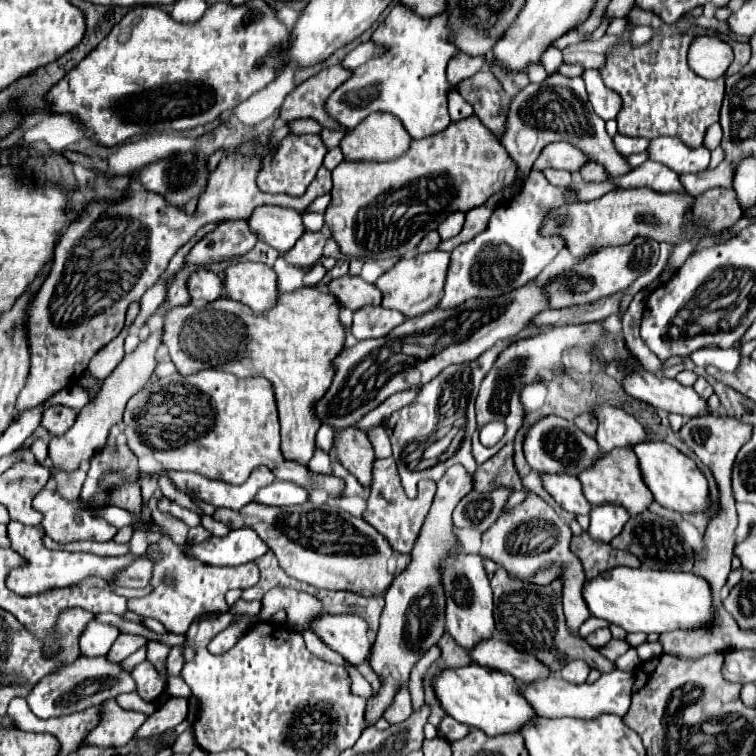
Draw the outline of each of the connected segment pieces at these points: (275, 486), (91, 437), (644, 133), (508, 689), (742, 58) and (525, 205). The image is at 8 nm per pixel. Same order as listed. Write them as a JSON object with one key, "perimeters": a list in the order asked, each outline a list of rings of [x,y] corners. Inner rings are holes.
{"perimeters":[[[[274,480],[272,484],[260,488],[260,492],[254,498],[254,502],[264,506],[296,506],[296,504],[304,504],[306,500],[308,500],[306,488],[280,480]]],[[[162,330],[150,334],[150,338],[146,342],[140,342],[140,346],[132,354],[126,354],[124,360],[118,364],[118,368],[104,380],[98,398],[82,408],[82,412],[78,414],[74,426],[66,434],[52,438],[52,442],[50,442],[50,458],[52,458],[56,468],[60,468],[60,470],[76,470],[82,462],[90,460],[96,454],[96,450],[100,450],[106,444],[106,436],[108,436],[112,424],[122,420],[122,412],[126,408],[126,402],[136,392],[140,392],[146,386],[146,382],[150,380],[150,376],[154,372],[154,366],[156,366],[154,356],[156,356],[156,350],[158,350],[160,344],[162,344]]],[[[634,8],[630,14],[630,30],[624,32],[624,44],[606,56],[606,66],[600,70],[608,88],[620,94],[622,110],[618,114],[618,132],[630,137],[678,136],[686,146],[702,146],[702,138],[710,124],[720,120],[720,106],[724,98],[724,78],[706,80],[694,74],[688,66],[688,48],[700,34],[710,30],[690,30],[684,36],[676,34],[676,26],[666,26],[656,14]],[[634,26],[652,26],[658,30],[652,42],[632,48],[630,34]]],[[[478,664],[440,670],[432,678],[432,690],[448,716],[470,728],[478,728],[488,736],[518,732],[524,724],[528,724],[528,720],[534,718],[532,706],[528,706],[512,676]]],[[[730,40],[730,46],[734,50],[734,62],[730,64],[726,76],[732,76],[732,74],[740,72],[740,68],[744,68],[744,64],[748,64],[748,60],[750,60],[750,44]]],[[[532,170],[524,180],[518,198],[500,204],[494,210],[488,228],[452,252],[446,288],[438,308],[454,308],[468,298],[502,296],[534,280],[564,248],[560,236],[542,236],[540,224],[544,224],[544,216],[570,202],[576,202],[576,194],[570,188],[552,186],[542,172]]]]}

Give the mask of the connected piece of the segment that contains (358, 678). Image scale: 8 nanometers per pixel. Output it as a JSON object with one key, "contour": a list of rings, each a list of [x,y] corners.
{"contour":[[[346,666],[346,670],[350,672],[350,678],[352,678],[352,692],[366,698],[366,700],[372,698],[374,692],[372,692],[372,686],[366,682],[366,678],[362,674],[358,674],[358,670],[352,670],[352,666],[350,668]]]}

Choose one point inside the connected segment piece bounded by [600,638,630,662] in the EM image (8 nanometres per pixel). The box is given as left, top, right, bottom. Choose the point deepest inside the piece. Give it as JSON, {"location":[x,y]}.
{"location":[614,648]}

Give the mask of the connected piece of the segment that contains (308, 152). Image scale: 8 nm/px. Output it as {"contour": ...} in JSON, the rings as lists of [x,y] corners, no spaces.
{"contour":[[[288,134],[280,146],[276,148],[276,152],[270,156],[266,156],[264,168],[260,170],[258,176],[258,188],[262,192],[270,192],[270,194],[290,194],[290,196],[302,196],[306,192],[306,188],[310,186],[310,182],[314,180],[318,168],[324,162],[328,148],[324,146],[320,134]]]}

